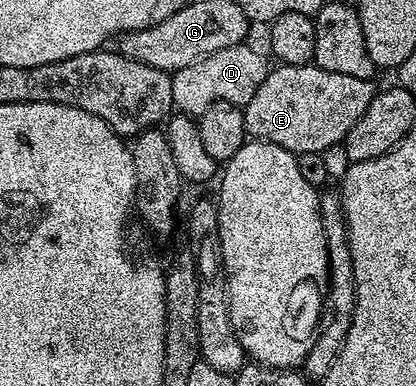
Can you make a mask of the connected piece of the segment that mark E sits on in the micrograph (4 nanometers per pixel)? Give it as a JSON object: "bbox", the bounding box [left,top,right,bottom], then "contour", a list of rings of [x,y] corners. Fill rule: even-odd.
{"bbox":[242,63,378,155],"contour":[[[315,63],[311,65],[282,65],[269,68],[262,87],[254,91],[254,99],[242,106],[248,137],[254,141],[274,143],[297,155],[322,155],[330,147],[341,144],[378,89],[372,81],[354,79],[354,75],[338,75]]]}

